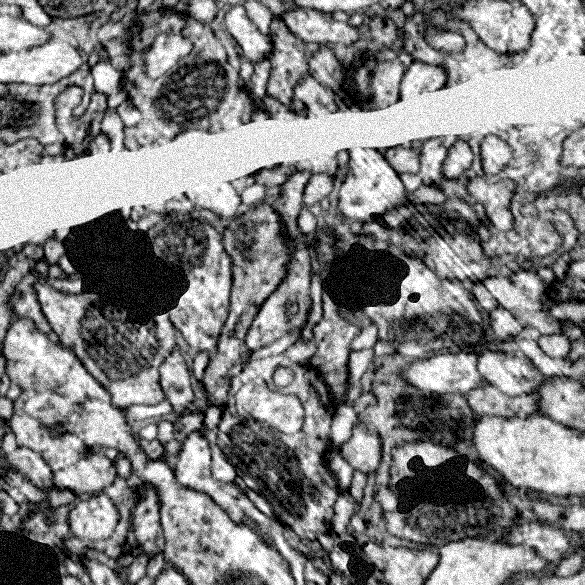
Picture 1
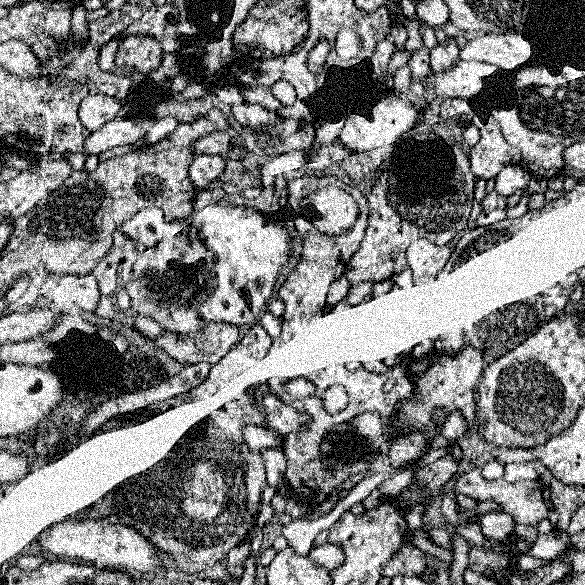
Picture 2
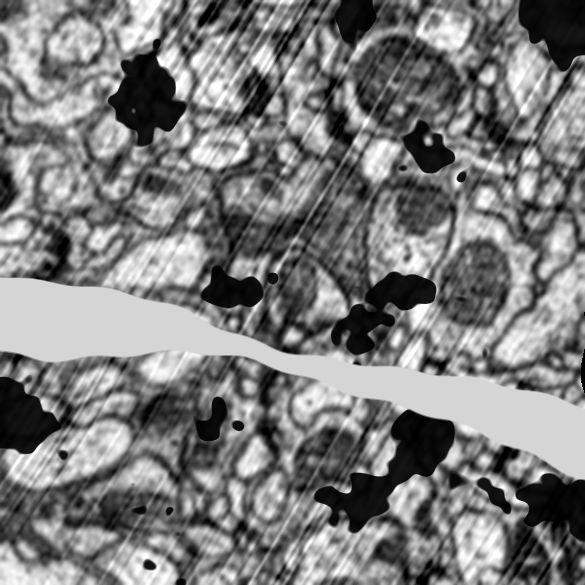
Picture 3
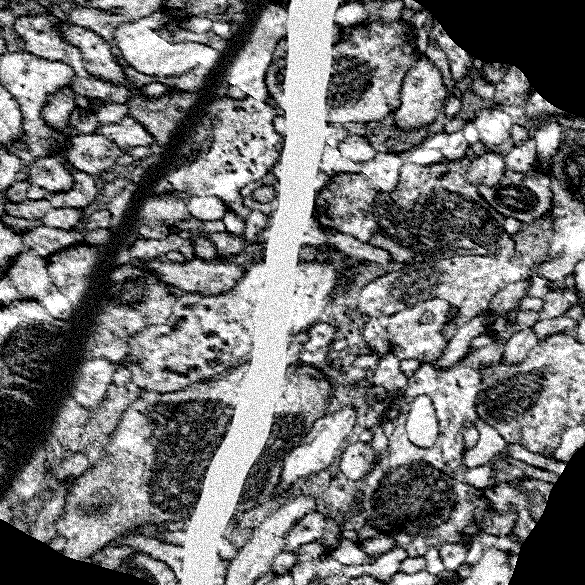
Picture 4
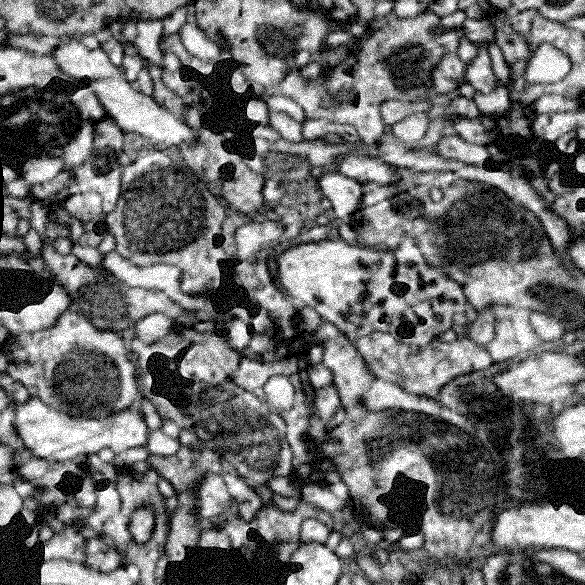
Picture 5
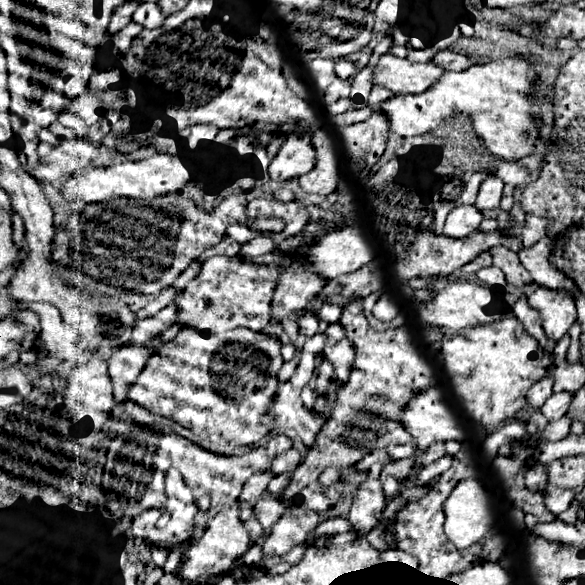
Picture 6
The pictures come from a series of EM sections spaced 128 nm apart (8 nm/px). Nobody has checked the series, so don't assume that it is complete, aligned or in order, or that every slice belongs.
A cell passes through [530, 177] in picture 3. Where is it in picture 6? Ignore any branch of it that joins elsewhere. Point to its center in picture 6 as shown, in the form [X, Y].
[466, 219]

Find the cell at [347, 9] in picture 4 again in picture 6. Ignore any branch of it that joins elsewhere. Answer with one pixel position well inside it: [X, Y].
[509, 433]

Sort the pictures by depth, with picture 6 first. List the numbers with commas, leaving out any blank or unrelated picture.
6, 4, 5, 2, 1, 3

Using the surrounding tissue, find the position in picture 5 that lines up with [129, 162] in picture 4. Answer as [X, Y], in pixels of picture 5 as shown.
[258, 491]

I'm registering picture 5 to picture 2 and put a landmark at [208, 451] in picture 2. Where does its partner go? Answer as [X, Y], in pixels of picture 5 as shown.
[401, 445]

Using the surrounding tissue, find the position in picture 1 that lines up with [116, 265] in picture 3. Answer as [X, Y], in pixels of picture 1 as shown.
[478, 309]

